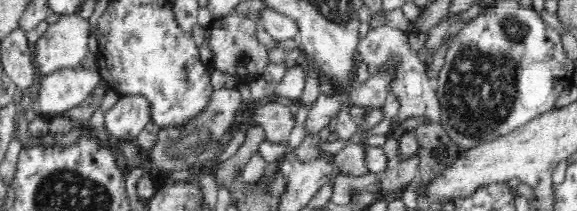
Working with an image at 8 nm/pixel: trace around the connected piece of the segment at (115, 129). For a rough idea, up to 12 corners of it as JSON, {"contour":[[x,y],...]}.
{"contour":[[141,95],[119,96],[104,113],[116,141],[135,139],[151,121]]}

